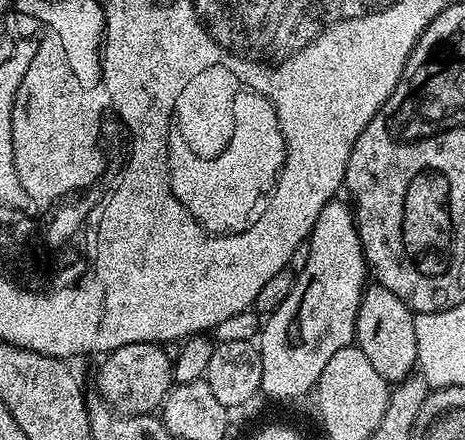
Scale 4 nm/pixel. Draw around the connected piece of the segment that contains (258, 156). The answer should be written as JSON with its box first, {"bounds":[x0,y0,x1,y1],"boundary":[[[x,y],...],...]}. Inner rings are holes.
{"bounds":[170,77,286,236],"boundary":[[[235,77],[230,101],[230,134],[226,143],[211,154],[196,153],[194,146],[187,145],[189,139],[185,130],[181,129],[181,122],[174,122],[178,127],[178,136],[183,137],[186,145],[181,150],[180,160],[170,167],[170,191],[180,200],[180,204],[184,204],[198,225],[207,234],[215,236],[238,234],[250,225],[286,159],[286,141],[274,106],[268,99],[255,90],[249,90]]]}

